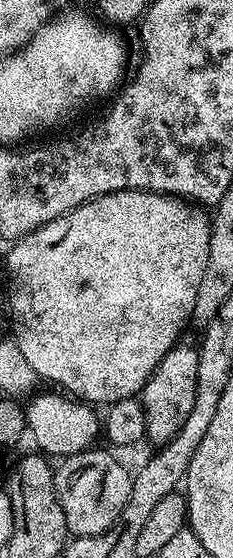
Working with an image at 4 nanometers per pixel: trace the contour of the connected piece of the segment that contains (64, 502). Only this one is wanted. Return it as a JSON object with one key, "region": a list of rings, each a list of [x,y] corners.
{"region":[[[88,448],[79,454],[68,454],[58,463],[55,470],[55,491],[61,504],[61,512],[65,512],[65,524],[68,535],[76,538],[97,536],[105,532],[121,516],[121,508],[125,508],[125,500],[129,500],[132,471],[126,470],[113,455],[112,451]]]}

